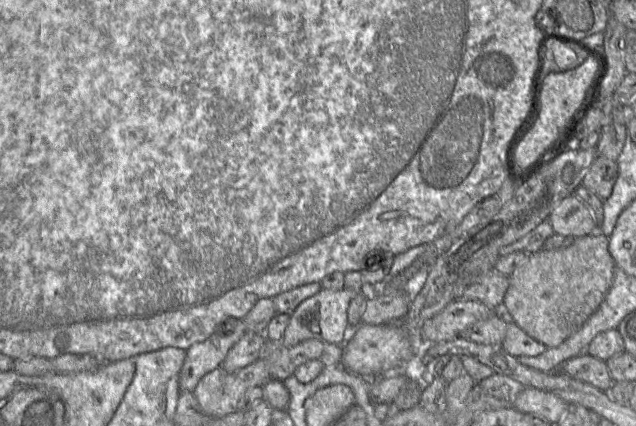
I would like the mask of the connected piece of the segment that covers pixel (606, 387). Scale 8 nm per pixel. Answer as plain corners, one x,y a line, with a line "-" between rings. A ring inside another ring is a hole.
587,353
563,362
555,373
565,374
583,381
603,392
609,391
614,384
606,362

